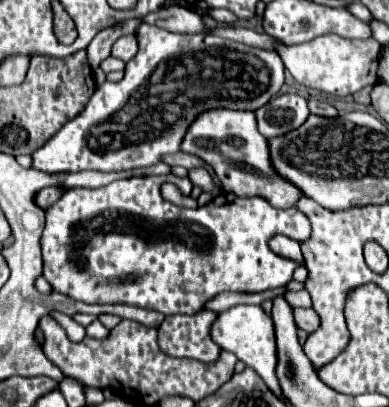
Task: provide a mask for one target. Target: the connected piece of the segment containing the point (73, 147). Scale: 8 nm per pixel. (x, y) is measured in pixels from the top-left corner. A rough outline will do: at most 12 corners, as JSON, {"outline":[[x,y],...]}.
{"outline":[[141,24],[43,172],[153,166],[205,110],[267,104],[277,52]]}

